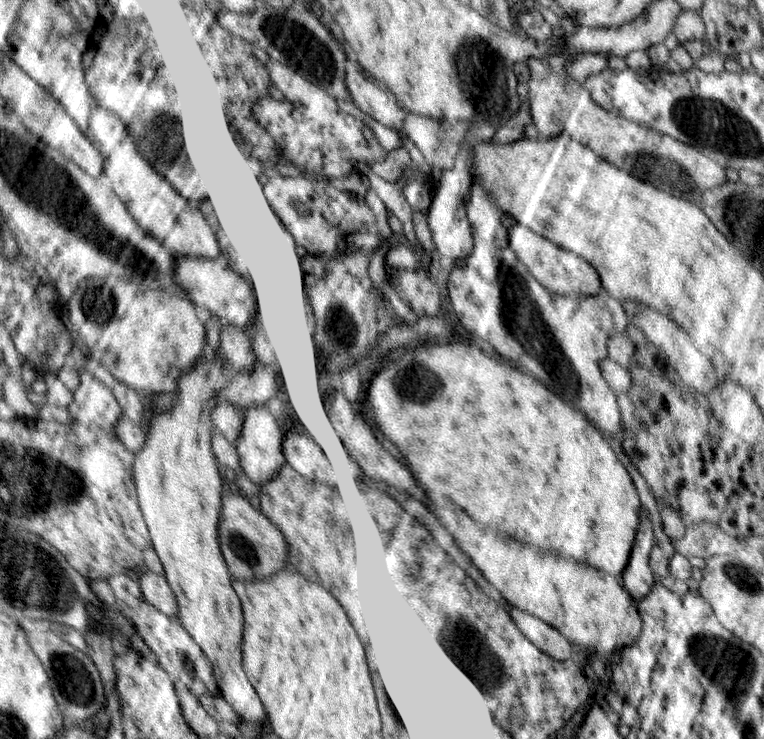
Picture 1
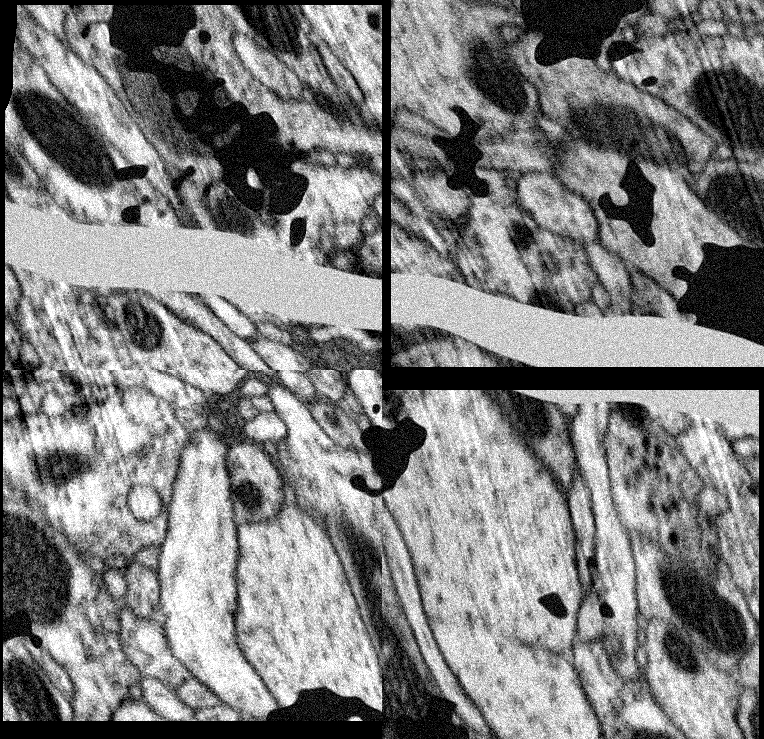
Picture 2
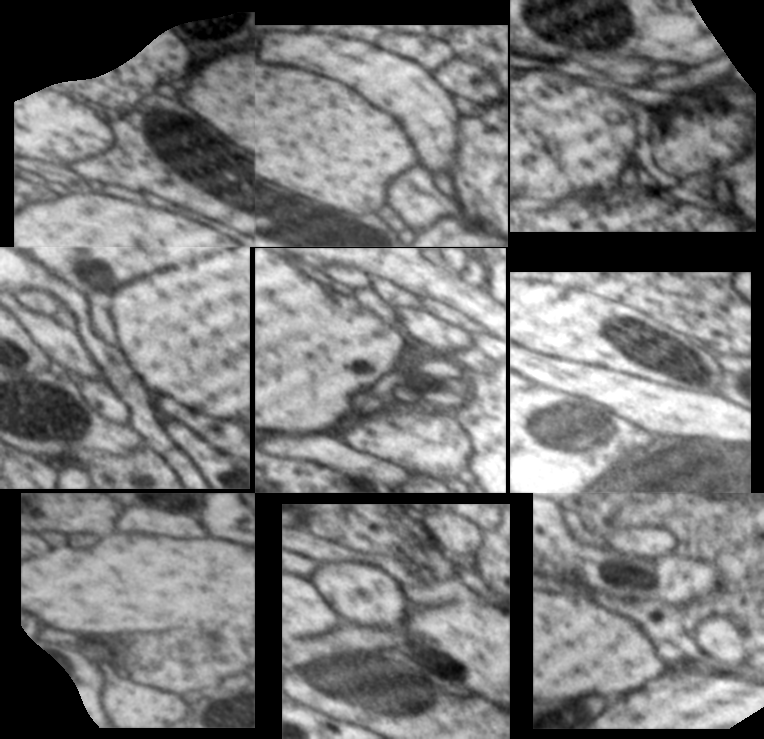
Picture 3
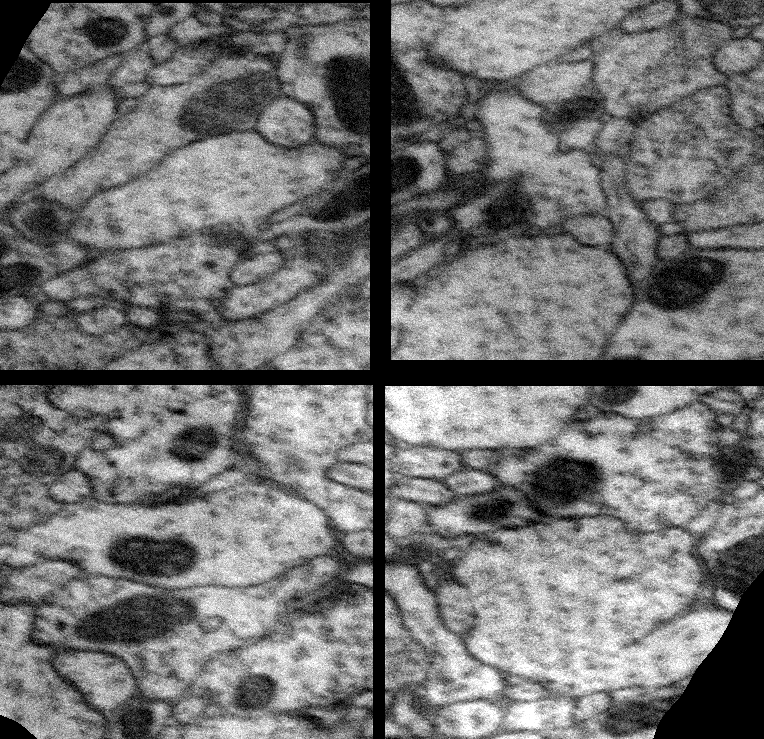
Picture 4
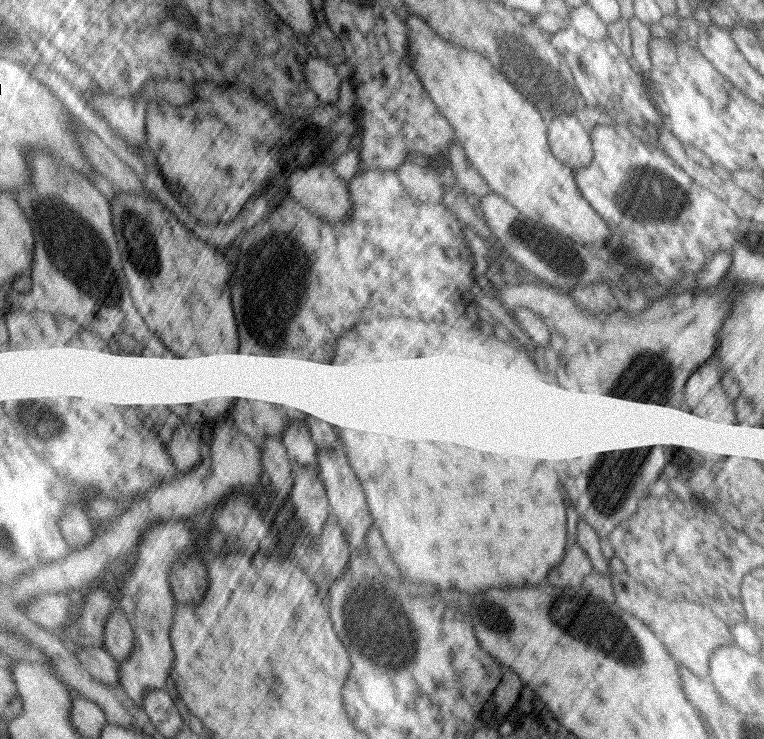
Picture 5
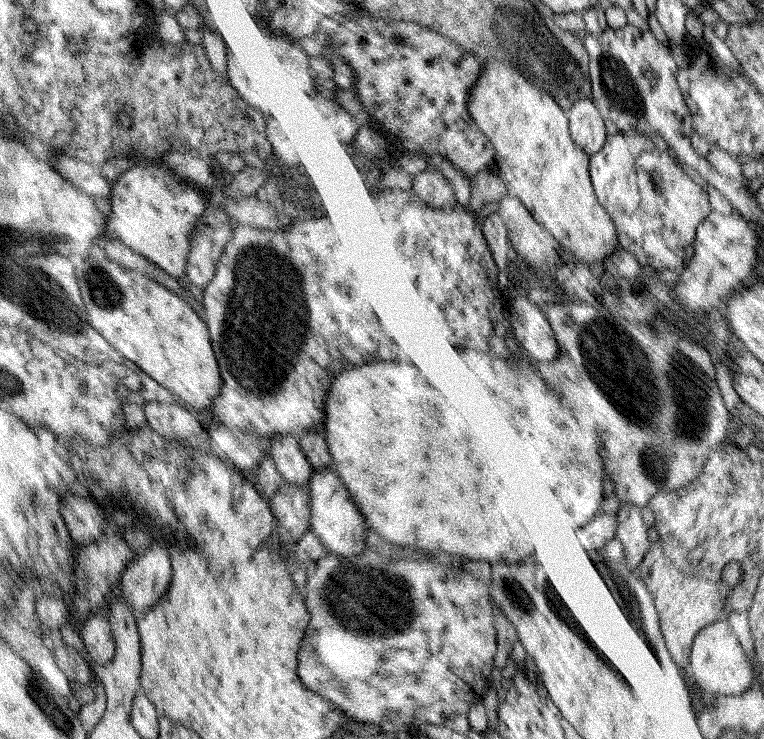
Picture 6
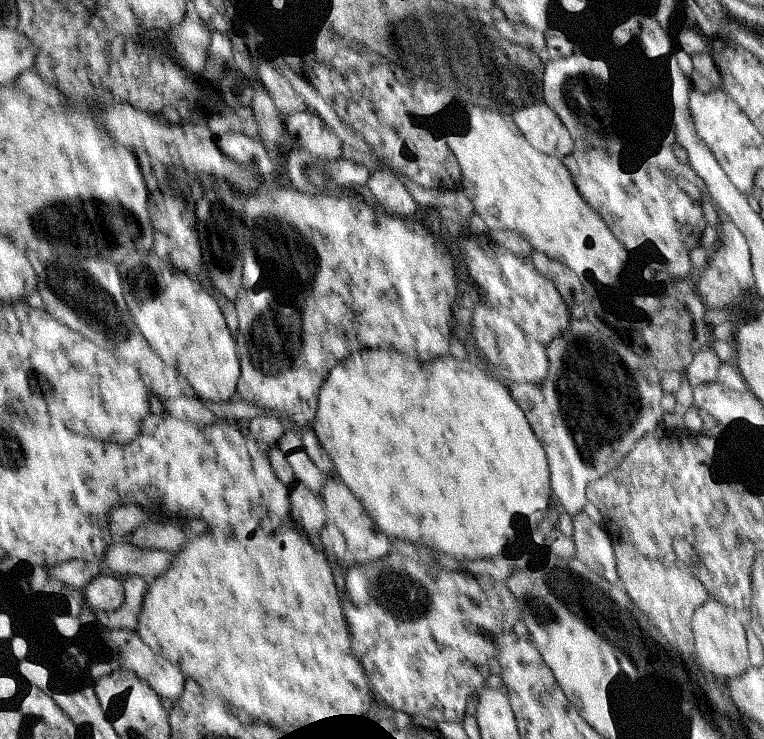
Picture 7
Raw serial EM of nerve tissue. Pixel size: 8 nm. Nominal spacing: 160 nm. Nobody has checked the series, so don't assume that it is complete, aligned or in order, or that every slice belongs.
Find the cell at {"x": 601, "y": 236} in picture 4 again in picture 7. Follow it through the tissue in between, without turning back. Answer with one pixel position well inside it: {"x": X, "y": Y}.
{"x": 594, "y": 550}

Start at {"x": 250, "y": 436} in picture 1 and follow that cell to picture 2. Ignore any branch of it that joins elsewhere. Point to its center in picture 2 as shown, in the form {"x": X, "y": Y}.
{"x": 269, "y": 428}

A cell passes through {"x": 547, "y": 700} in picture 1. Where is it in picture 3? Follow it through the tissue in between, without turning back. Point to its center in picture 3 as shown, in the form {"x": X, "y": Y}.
{"x": 168, "y": 151}

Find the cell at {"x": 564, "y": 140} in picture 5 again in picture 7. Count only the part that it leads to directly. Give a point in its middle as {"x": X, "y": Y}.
{"x": 539, "y": 122}

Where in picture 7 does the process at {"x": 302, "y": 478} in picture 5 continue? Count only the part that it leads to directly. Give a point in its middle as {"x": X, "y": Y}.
{"x": 309, "y": 510}

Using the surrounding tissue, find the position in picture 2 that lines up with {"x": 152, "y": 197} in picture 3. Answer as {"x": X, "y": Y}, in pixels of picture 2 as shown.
{"x": 473, "y": 725}

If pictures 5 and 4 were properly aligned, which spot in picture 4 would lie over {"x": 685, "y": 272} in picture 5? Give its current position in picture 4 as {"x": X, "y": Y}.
{"x": 448, "y": 70}

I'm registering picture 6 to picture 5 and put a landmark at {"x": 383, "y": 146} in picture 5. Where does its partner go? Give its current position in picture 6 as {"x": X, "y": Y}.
{"x": 406, "y": 164}

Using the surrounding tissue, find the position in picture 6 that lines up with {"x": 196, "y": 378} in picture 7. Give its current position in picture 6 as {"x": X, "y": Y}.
{"x": 168, "y": 378}

